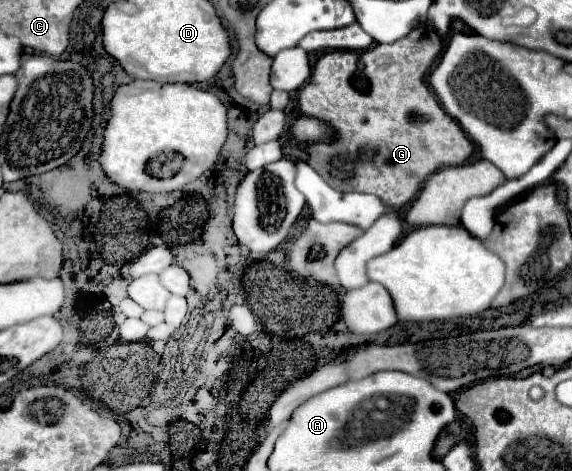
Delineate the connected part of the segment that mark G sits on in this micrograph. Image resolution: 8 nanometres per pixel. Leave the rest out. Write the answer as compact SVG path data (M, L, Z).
M426 29L420 39L416 39L414 31L412 31L406 39L398 39L398 41L388 43L388 45L374 45L372 49L362 51L362 53L356 53L356 51L330 51L330 53L324 53L318 59L318 63L314 65L314 73L312 73L310 81L300 89L300 95L298 95L298 103L300 103L302 115L316 117L316 119L328 123L328 127L334 131L334 139L330 143L314 143L314 145L310 145L310 149L308 149L308 153L310 153L308 163L312 165L312 169L318 171L338 191L370 193L370 195L380 197L380 201L384 205L388 203L390 207L398 207L400 209L400 207L404 207L408 201L412 201L418 195L418 191L420 191L422 183L426 181L426 177L432 175L436 169L446 167L446 165L460 165L460 163L464 163L474 153L474 143L466 137L466 133L460 129L460 125L440 107L436 95L432 93L432 89L426 83L426 75L428 75L430 67L436 63L440 53L442 53L442 39L440 39L440 35L434 29L430 29L430 31Z

